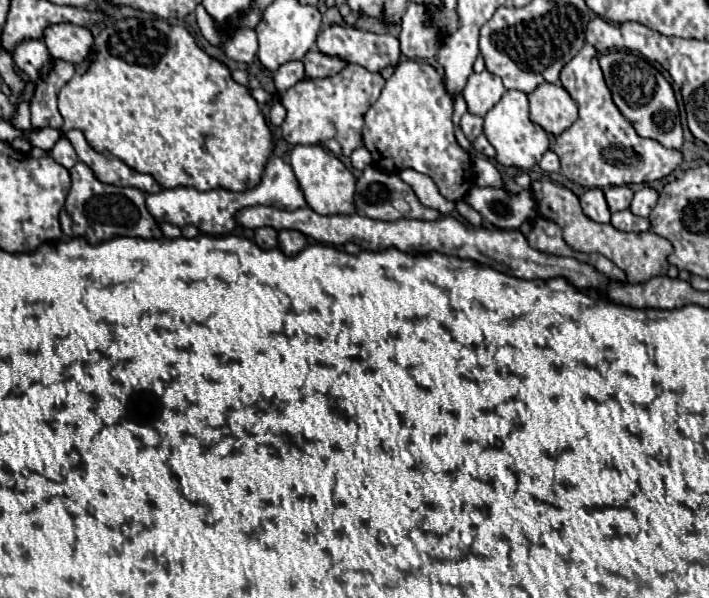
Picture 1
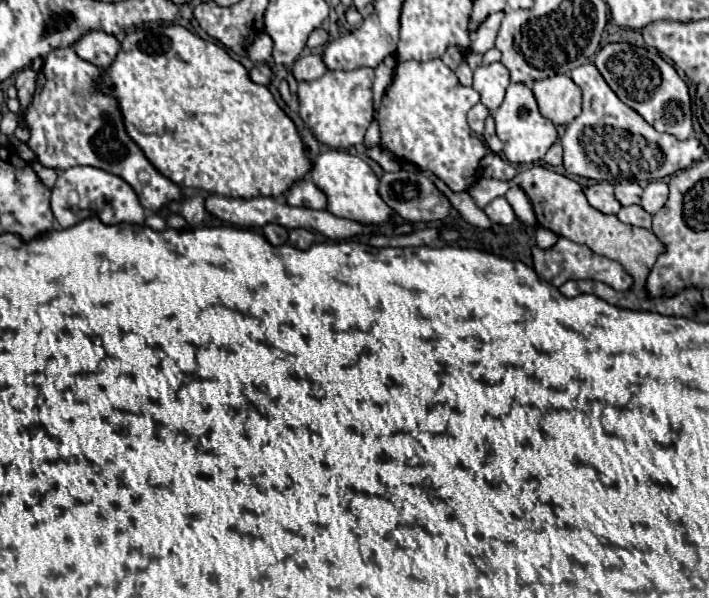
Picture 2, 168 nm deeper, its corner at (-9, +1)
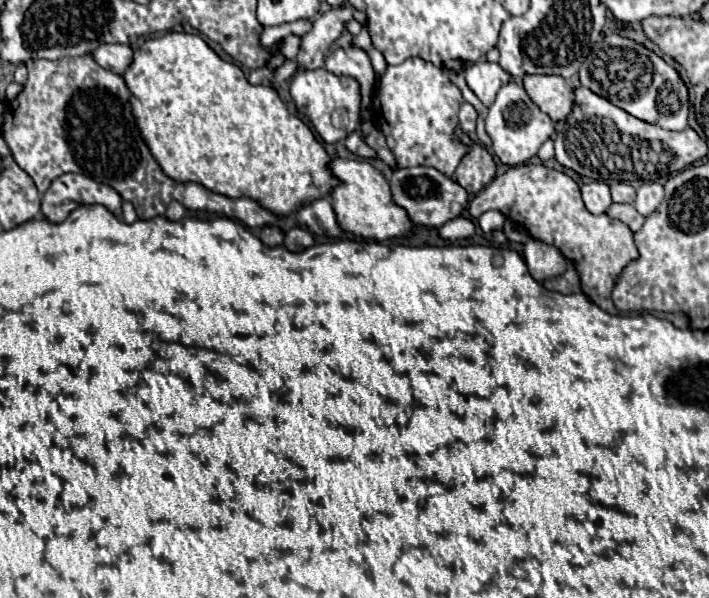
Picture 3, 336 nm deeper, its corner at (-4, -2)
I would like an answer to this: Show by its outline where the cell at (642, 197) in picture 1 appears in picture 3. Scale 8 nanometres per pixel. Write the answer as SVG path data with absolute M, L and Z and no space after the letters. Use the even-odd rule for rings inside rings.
M643 182L637 188L637 200L635 200L635 208L639 214L649 216L663 200L663 186L657 182Z

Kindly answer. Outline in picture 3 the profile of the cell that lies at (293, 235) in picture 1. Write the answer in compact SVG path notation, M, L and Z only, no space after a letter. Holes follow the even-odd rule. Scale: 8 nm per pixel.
M291 228L287 234L285 234L285 242L283 246L289 250L289 252L303 252L305 248L313 246L315 240L313 240L313 234L309 230L303 230L303 228Z

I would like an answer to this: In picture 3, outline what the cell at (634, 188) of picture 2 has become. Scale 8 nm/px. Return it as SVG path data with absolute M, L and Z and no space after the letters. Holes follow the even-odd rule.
M615 182L611 186L611 198L613 202L623 202L623 204L633 204L635 202L635 188L625 182Z

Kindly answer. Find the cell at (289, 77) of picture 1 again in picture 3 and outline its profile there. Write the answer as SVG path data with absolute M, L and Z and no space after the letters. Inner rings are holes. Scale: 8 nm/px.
M339 6L339 8L331 8L325 14L319 14L313 22L313 28L303 34L303 44L301 44L301 52L297 56L297 62L301 68L319 68L325 62L323 50L331 50L333 42L341 36L341 32L345 30L345 24L353 18L351 8L347 6Z

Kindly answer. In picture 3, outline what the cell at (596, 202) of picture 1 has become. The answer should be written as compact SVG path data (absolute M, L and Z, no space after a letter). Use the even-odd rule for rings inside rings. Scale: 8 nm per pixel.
M589 182L581 186L581 196L591 214L605 214L611 206L611 194L609 186L605 182Z

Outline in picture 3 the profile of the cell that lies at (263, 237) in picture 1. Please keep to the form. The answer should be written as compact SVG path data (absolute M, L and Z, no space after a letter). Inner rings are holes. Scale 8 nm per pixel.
M265 226L263 230L261 230L261 236L259 236L261 240L263 240L263 244L267 244L267 246L281 246L283 244L283 232L281 232L281 228L277 228L277 226Z

